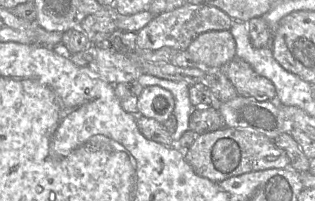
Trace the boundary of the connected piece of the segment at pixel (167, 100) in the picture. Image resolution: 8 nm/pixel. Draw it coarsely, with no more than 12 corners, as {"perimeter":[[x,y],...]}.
{"perimeter":[[146,86],[138,96],[139,115],[163,123],[174,111],[172,93]]}

